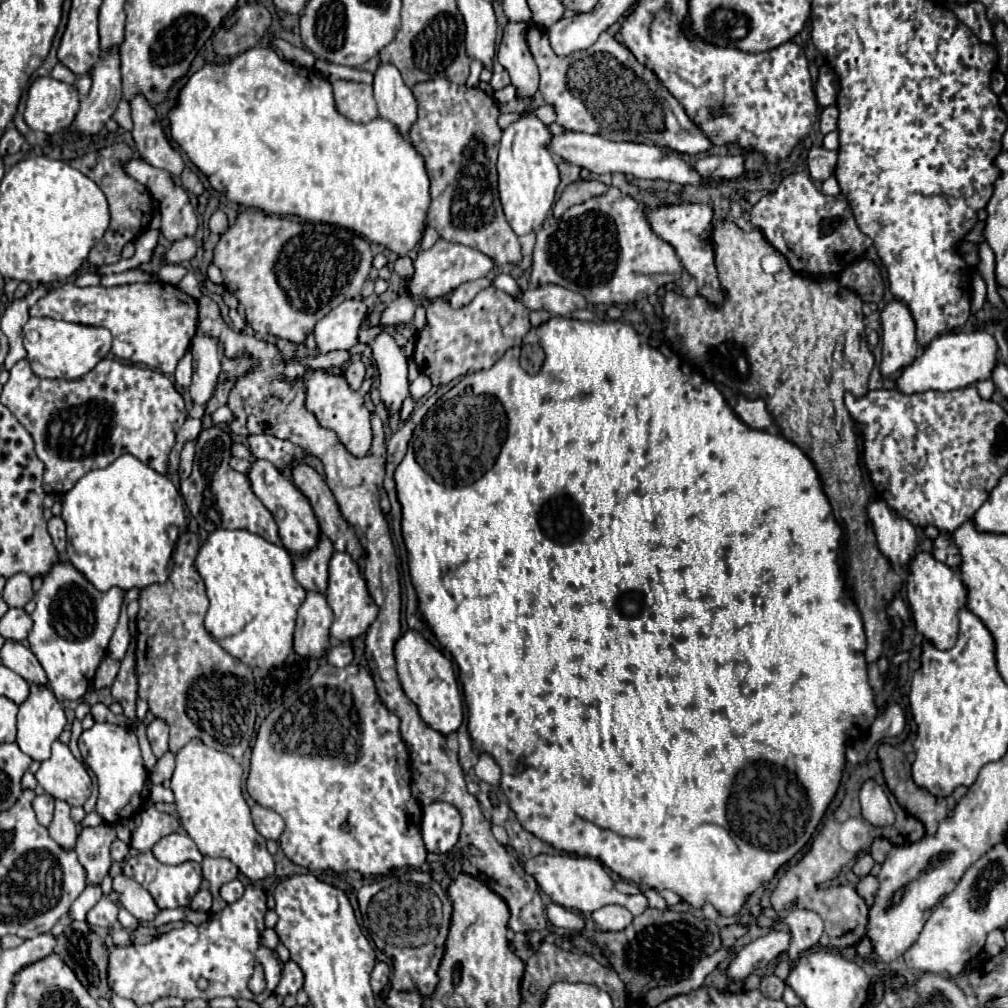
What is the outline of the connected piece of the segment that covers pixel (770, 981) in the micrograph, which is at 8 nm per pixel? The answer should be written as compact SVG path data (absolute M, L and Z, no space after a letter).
M771 974L771 976L763 976L759 990L761 990L767 998L779 1000L779 998L781 998L781 980L779 980L777 976L773 976L773 974Z

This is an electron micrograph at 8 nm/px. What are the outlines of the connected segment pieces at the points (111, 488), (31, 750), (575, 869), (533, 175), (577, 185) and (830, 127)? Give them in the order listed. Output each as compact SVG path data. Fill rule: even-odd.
M131 454L119 456L119 458L117 458L113 464L109 464L107 468L91 470L89 474L85 474L85 476L65 494L61 518L63 518L65 524L67 524L67 558L69 558L69 562L71 562L97 590L101 590L101 592L107 592L107 590L113 588L113 586L123 588L123 590L131 590L131 588L135 588L135 586L145 588L145 586L155 584L155 582L165 582L165 580L169 578L169 574L171 574L171 568L173 568L173 548L175 548L175 542L177 542L177 538L179 538L179 528L181 528L181 532L187 528L187 518L185 518L185 510L183 510L183 498L181 498L181 494L177 492L177 488L173 486L173 482L171 482L167 476L163 476L163 474L155 472L153 468L149 468L147 464L143 464L141 460L137 460L135 456L131 456Z
M29 684L29 698L19 706L17 714L17 744L19 748L29 754L33 760L47 760L51 756L51 744L59 738L59 734L65 728L65 712L61 702L55 698L49 686L43 684Z
M557 852L554 854L539 854L525 862L525 870L537 880L539 888L557 904L565 908L573 908L583 914L591 914L607 904L625 906L633 916L641 914L648 907L648 901L643 894L621 894L615 890L611 876L605 872L603 864L595 858L581 858L574 854Z
M521 118L519 122L513 122L507 130L503 130L501 144L499 144L499 158L497 158L497 172L499 172L499 198L503 204L503 212L507 212L507 222L513 228L515 234L529 234L537 228L541 228L547 212L553 206L555 200L555 188L559 186L559 170L555 164L553 154L547 150L551 132L539 118Z
M577 180L573 184L569 184L561 198L557 200L557 204L553 206L553 212L555 212L555 218L559 218L567 208L579 204L579 202L585 202L593 196L599 196L599 194L605 194L607 192L607 186L599 180Z
M831 106L831 108L823 108L821 110L821 118L819 118L819 128L821 128L821 134L829 134L837 128L837 116L839 116L839 110L837 106Z

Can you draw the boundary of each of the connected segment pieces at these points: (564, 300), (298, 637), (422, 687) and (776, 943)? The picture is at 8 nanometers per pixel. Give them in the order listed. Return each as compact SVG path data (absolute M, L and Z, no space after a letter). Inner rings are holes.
M547 284L521 294L523 304L529 310L547 310L551 316L569 316L573 310L585 308L585 298L563 286Z
M307 592L299 608L295 626L295 652L303 658L321 658L329 648L329 628L333 612L319 592Z
M407 630L397 640L395 658L397 658L397 674L401 680L401 686L407 698L413 704L417 704L421 718L443 736L447 736L449 732L455 732L463 722L464 709L451 660L415 630Z
M771 930L769 934L757 938L755 942L747 944L735 960L729 964L729 976L733 980L743 980L751 972L765 968L769 962L773 962L781 952L785 952L791 944L791 932L785 930Z

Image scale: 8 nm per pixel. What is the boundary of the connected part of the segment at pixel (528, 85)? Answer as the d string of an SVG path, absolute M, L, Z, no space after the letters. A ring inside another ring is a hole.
M509 22L497 50L497 60L509 72L517 98L533 98L539 86L539 70L525 40L525 30L529 26L533 26L533 22Z

